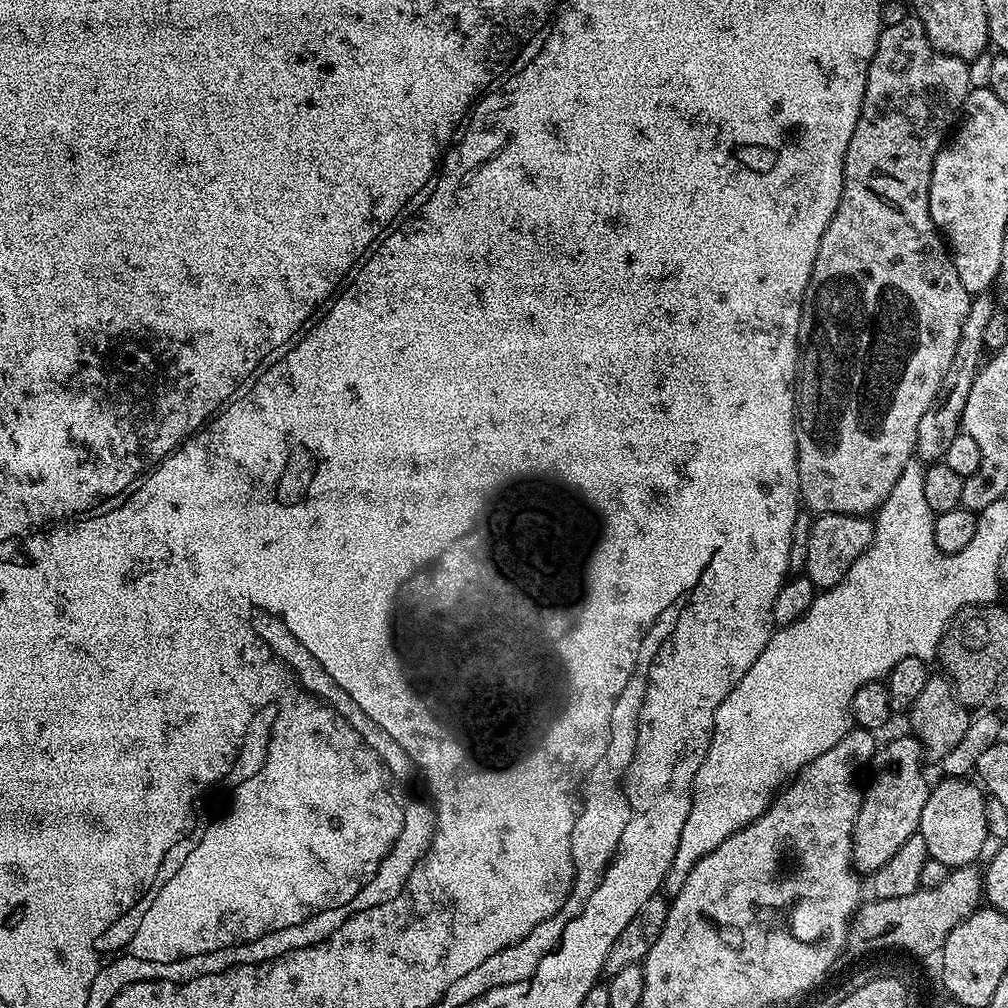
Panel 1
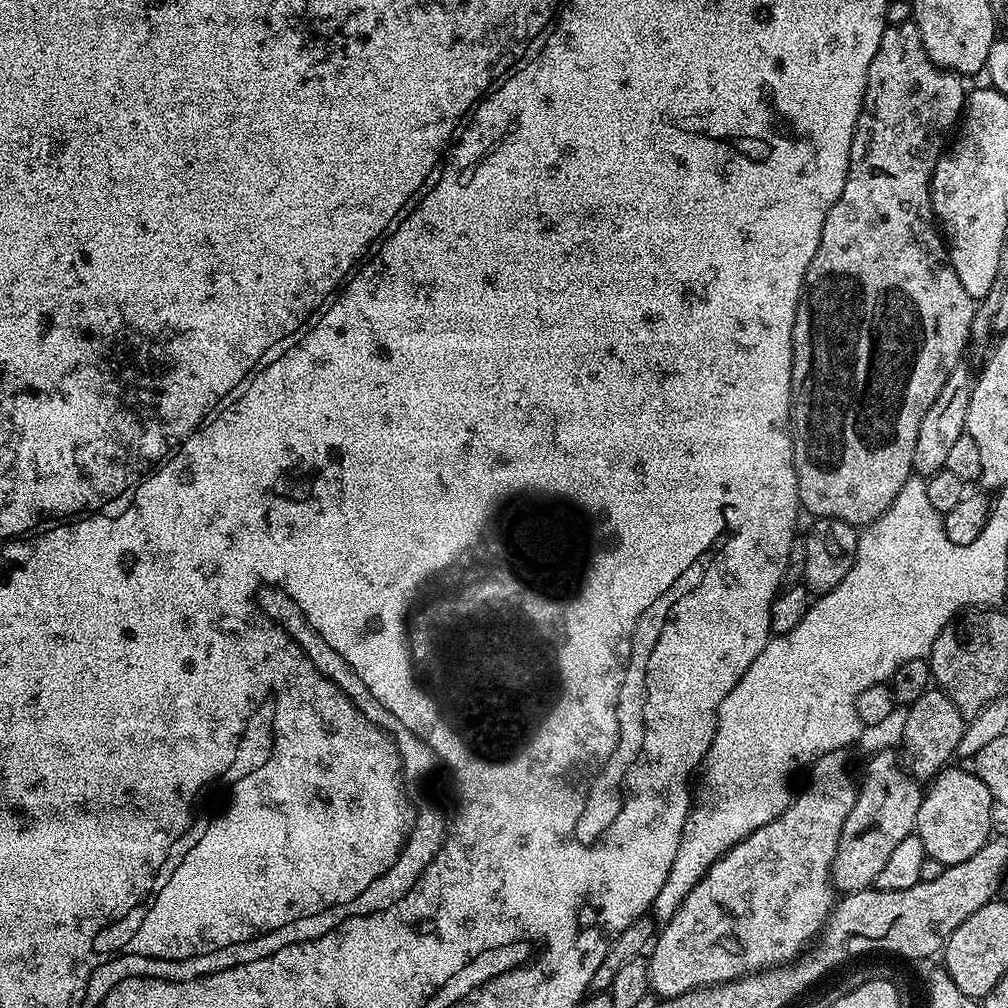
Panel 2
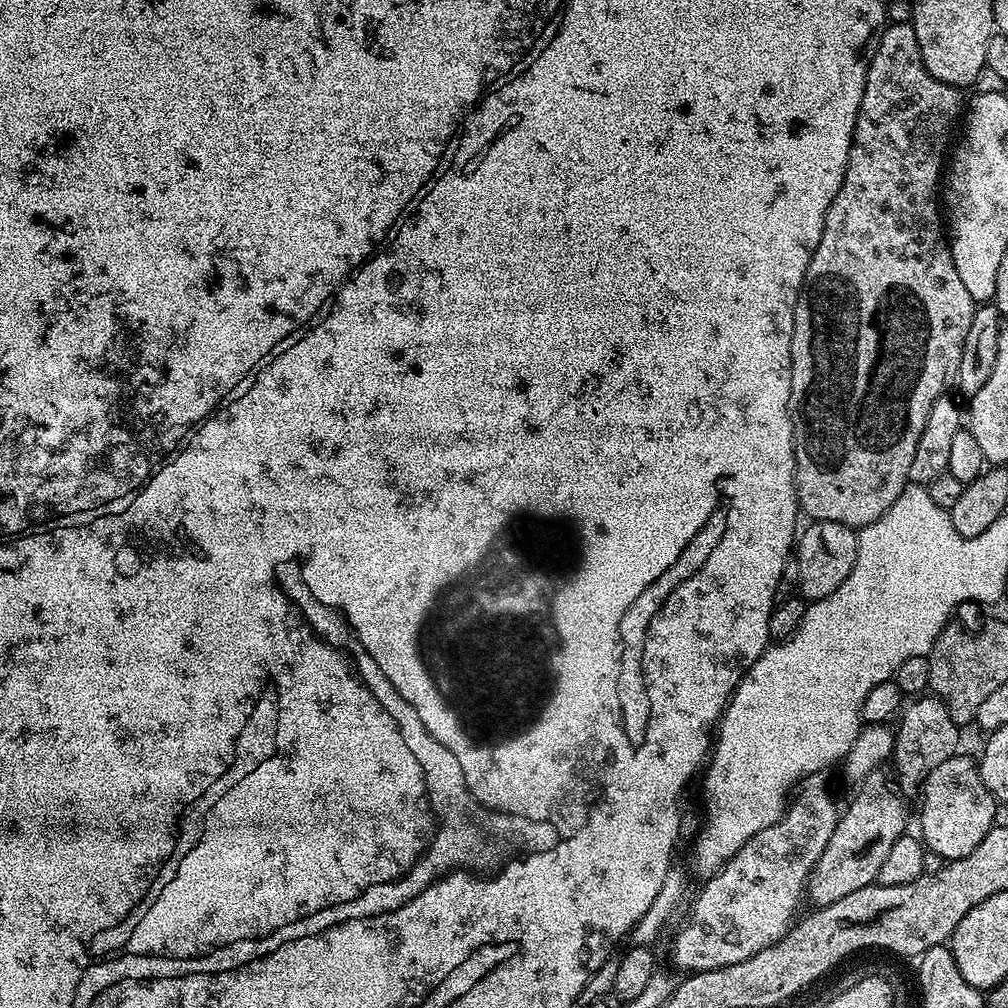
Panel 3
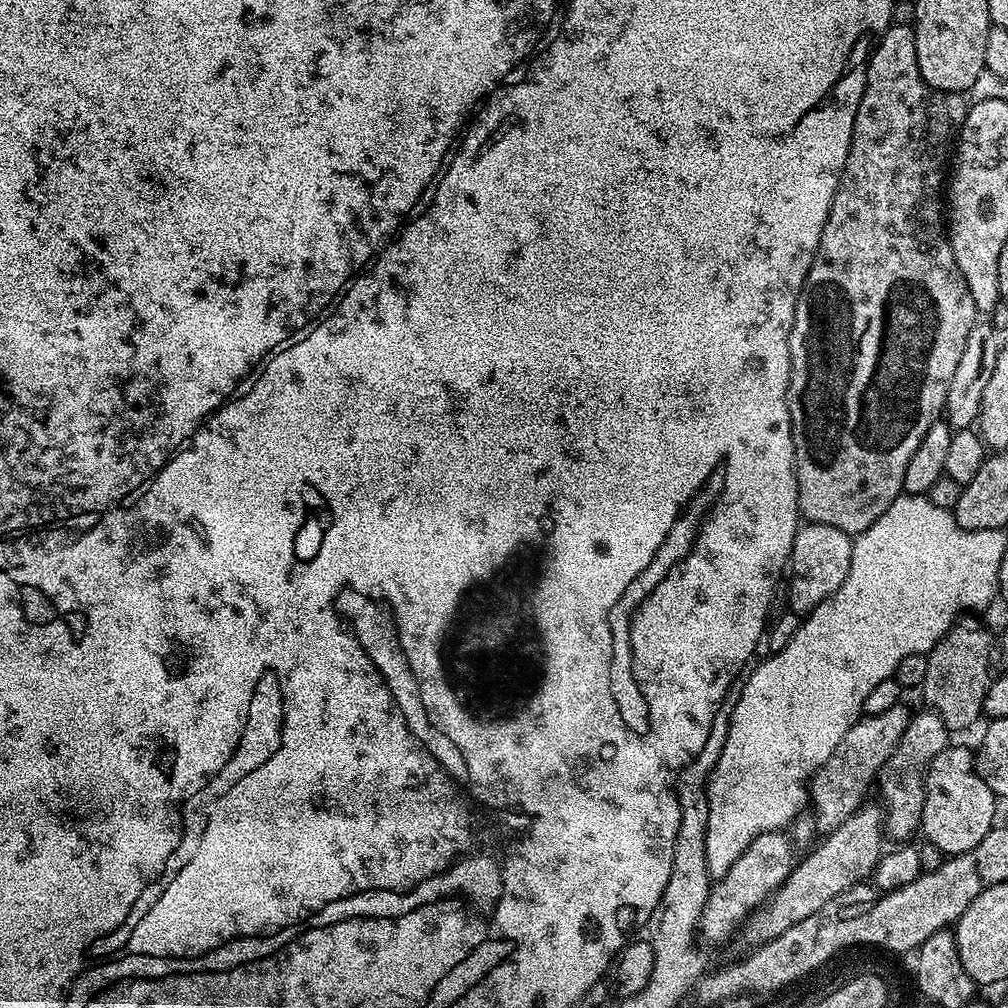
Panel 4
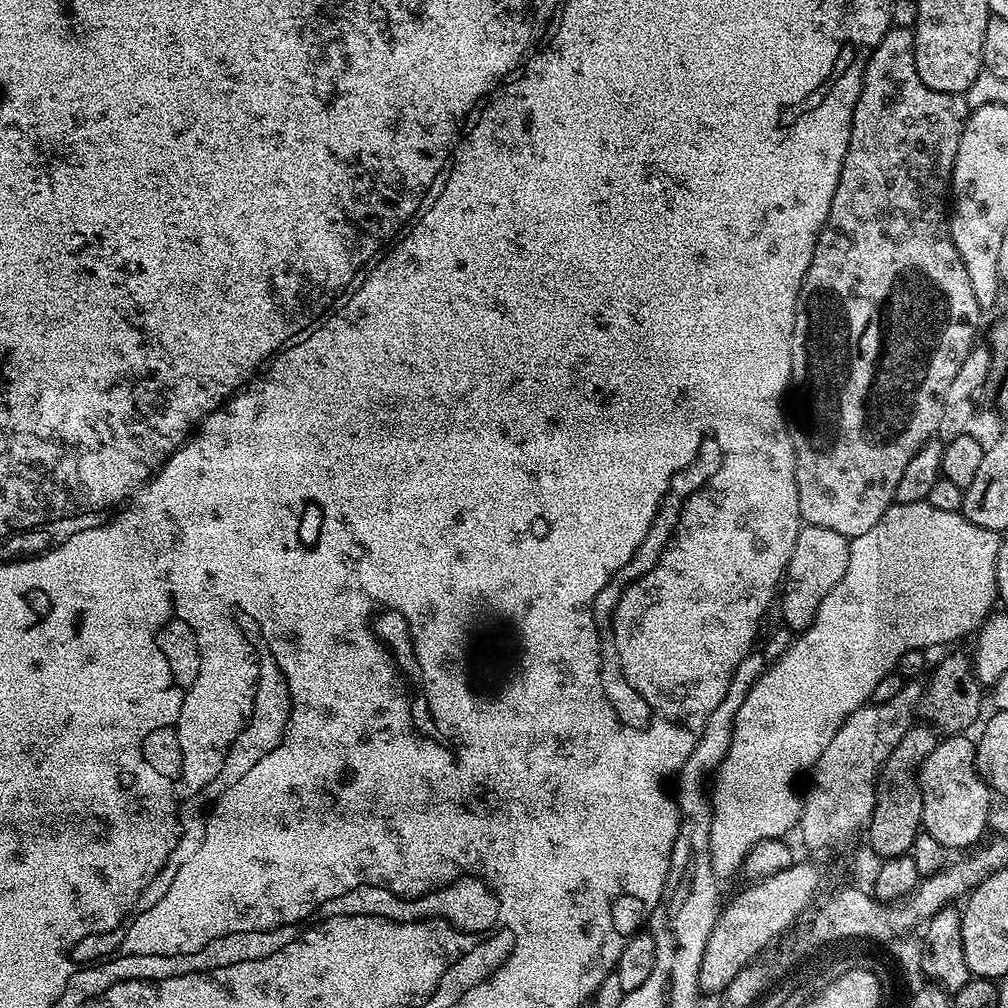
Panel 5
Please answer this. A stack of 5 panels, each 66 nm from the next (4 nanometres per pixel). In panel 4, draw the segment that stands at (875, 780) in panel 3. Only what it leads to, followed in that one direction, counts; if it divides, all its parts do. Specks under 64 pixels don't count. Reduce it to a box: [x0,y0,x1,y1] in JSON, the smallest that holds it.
[747,802,886,945]

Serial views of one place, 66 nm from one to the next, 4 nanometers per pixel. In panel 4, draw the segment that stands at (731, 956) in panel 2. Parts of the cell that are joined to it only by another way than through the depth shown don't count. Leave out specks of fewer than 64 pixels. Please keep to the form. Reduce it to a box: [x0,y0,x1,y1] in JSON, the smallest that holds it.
[699,814,817,944]

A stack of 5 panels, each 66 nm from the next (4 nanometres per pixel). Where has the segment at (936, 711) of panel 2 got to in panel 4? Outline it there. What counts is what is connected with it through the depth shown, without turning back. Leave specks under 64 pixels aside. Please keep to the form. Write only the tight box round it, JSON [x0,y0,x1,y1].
[878,710,950,842]

